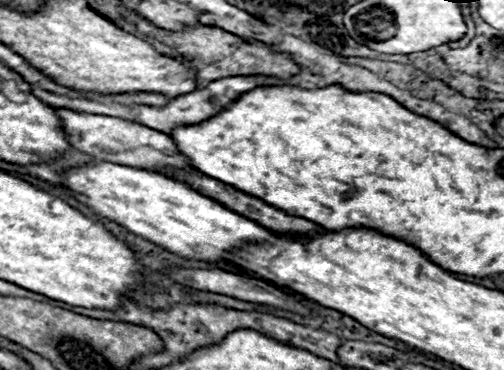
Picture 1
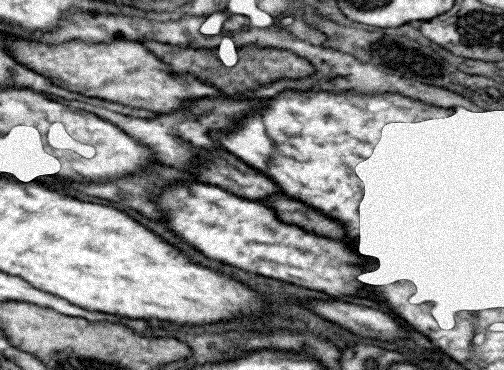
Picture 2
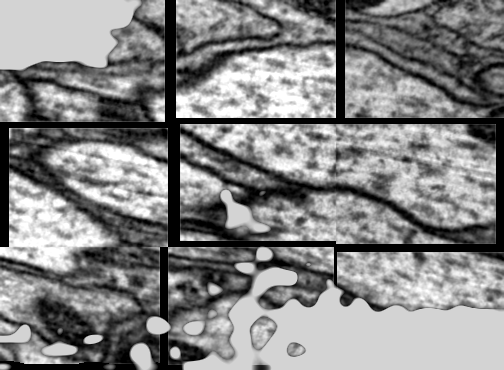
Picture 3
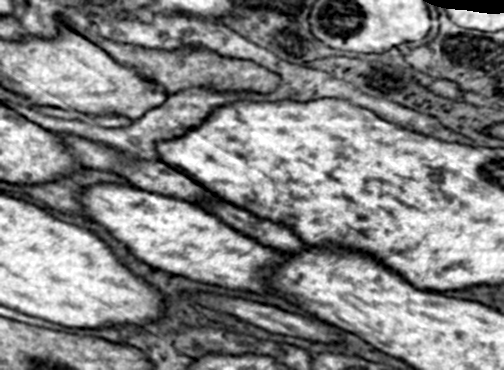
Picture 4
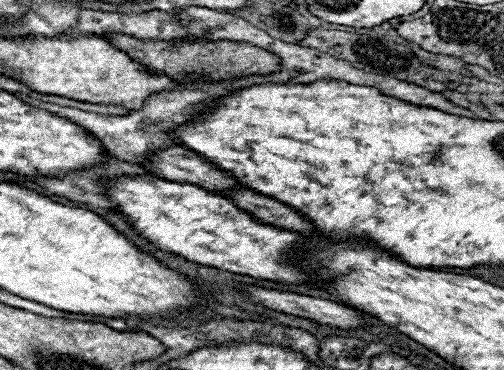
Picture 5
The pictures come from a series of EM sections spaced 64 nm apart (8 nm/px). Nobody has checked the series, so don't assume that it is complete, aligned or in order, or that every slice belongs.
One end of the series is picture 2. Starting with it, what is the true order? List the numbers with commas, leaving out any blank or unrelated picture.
2, 5, 4, 1, 3

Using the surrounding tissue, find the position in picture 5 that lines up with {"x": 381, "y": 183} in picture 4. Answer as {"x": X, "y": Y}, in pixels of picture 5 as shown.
{"x": 379, "y": 159}

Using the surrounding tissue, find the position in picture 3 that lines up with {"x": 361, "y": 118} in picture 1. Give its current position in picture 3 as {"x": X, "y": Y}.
{"x": 355, "y": 79}

